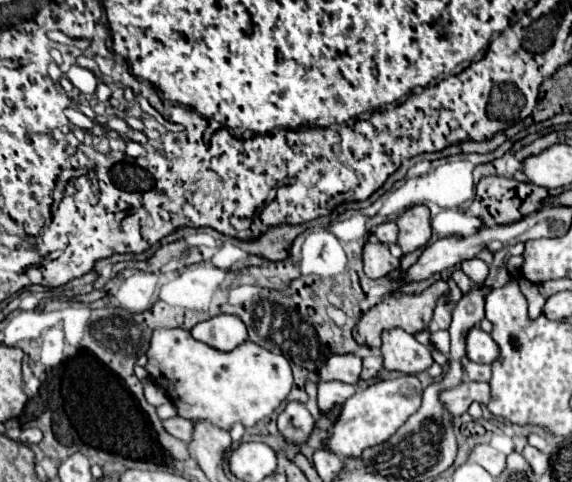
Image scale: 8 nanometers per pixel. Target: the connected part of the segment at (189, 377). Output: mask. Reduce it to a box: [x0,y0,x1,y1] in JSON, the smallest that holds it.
[146,328,292,430]

